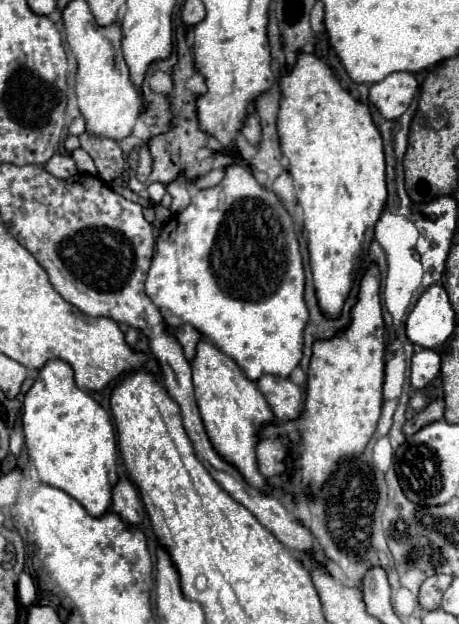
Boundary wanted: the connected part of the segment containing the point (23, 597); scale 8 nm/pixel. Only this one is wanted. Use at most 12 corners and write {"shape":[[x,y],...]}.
{"shape":[[20,573],[18,595],[24,607],[34,603],[36,585]]}

